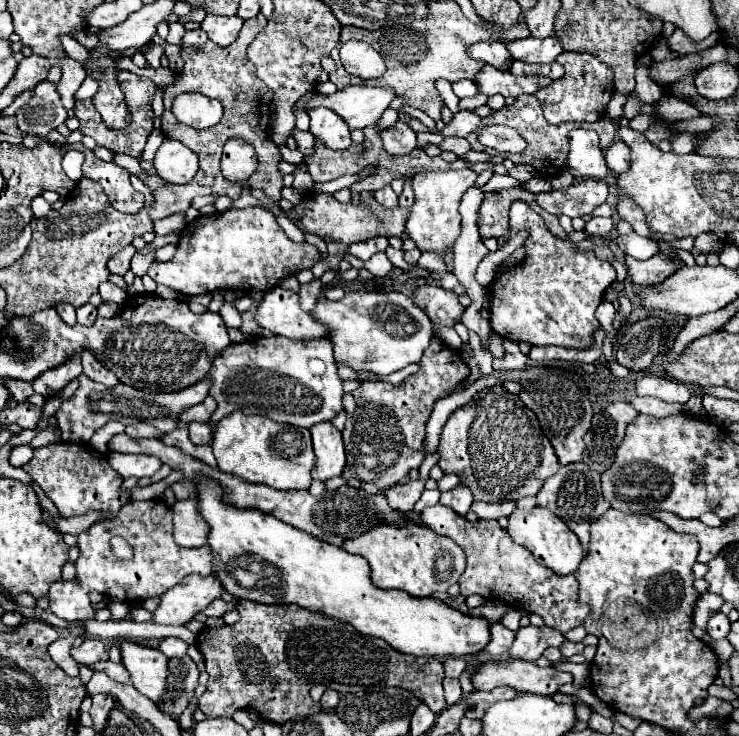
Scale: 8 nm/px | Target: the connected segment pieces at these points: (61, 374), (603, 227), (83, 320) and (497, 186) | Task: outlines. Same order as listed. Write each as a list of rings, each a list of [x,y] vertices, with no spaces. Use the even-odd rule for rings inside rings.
[[[75,357],[75,359],[69,359],[67,363],[63,363],[63,367],[55,367],[51,371],[45,371],[43,375],[39,375],[39,379],[33,381],[33,389],[35,389],[35,393],[47,397],[49,393],[63,391],[65,385],[79,375],[81,375],[81,363]]]
[[[591,217],[585,225],[585,231],[589,235],[607,235],[611,229],[613,229],[611,217]]]
[[[85,303],[83,307],[77,309],[77,321],[81,325],[93,325],[97,319],[97,307],[91,303]]]
[[[493,175],[492,178],[483,186],[483,192],[498,191],[510,187],[522,186],[524,182],[510,177],[509,175]]]

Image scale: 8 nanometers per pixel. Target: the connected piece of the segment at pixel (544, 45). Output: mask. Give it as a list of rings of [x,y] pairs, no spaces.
[[[527,37],[505,45],[507,49],[511,49],[513,59],[521,59],[527,63],[553,63],[565,51],[557,37],[547,37],[547,39]]]

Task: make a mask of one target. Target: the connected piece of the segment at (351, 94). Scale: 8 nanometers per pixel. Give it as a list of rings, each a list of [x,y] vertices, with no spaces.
[[[347,85],[345,89],[339,89],[327,97],[315,95],[307,107],[331,107],[351,129],[365,129],[381,119],[395,97],[395,89],[391,87]]]

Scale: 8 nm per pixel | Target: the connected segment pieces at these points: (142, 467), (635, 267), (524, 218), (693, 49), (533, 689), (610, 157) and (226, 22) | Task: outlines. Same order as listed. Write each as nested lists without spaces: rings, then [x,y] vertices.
[[[109,453],[111,467],[123,477],[151,477],[159,471],[161,461],[149,455],[121,455],[121,453]]]
[[[653,255],[651,259],[639,261],[633,257],[625,257],[625,265],[629,269],[631,283],[637,287],[655,287],[657,283],[663,283],[669,275],[675,273],[675,263],[667,259],[667,255]]]
[[[521,199],[511,203],[509,231],[497,239],[499,249],[523,229],[529,233],[521,247],[525,249],[525,257],[499,271],[487,287],[491,329],[499,337],[515,343],[525,341],[529,345],[561,345],[571,349],[589,347],[593,343],[593,331],[599,327],[595,309],[617,277],[615,269],[611,263],[595,257],[593,251],[579,251],[573,241],[555,237],[543,217]]]
[[[675,29],[673,35],[669,37],[669,49],[677,55],[691,55],[691,53],[701,53],[705,49],[711,49],[719,43],[719,31],[713,31],[707,39],[703,41],[693,41],[683,33],[683,29]]]
[[[489,661],[477,667],[473,675],[475,689],[491,691],[495,687],[507,685],[523,693],[537,693],[537,695],[553,695],[559,691],[561,685],[571,683],[573,675],[549,667],[539,667],[529,661]]]
[[[617,139],[609,149],[605,149],[605,161],[609,165],[611,171],[619,173],[619,171],[627,171],[629,161],[631,161],[631,149],[627,143],[623,143],[621,139]]]
[[[207,15],[205,21],[201,23],[201,29],[207,31],[209,39],[221,47],[231,45],[233,39],[239,35],[243,25],[243,19],[233,15],[233,17],[219,17],[219,15]]]

